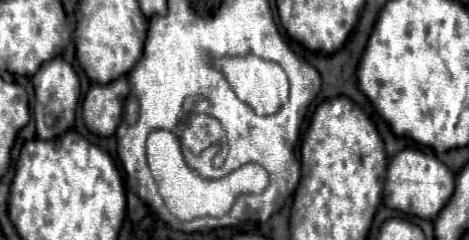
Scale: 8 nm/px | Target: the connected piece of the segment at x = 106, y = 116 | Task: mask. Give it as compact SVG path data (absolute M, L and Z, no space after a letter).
M125 77L107 85L91 85L83 99L83 121L91 133L101 137L111 137L115 133L127 93L129 83Z

